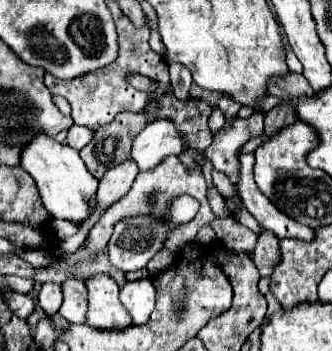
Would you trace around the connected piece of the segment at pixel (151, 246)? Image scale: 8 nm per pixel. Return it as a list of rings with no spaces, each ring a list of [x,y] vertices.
[[[130,218],[114,226],[108,242],[110,264],[122,272],[140,270],[162,248],[166,230],[156,218]]]

